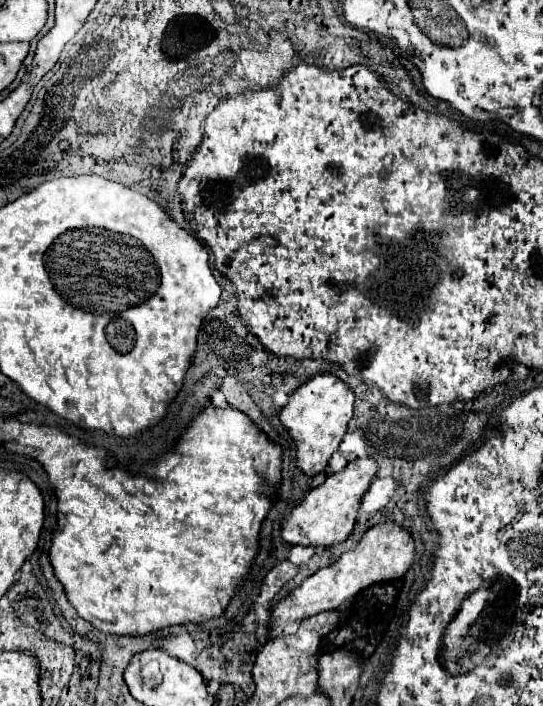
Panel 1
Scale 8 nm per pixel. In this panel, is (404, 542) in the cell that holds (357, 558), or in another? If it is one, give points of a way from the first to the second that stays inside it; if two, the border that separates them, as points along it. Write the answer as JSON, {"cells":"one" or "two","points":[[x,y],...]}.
{"cells":"one","points":[[381,547]]}

